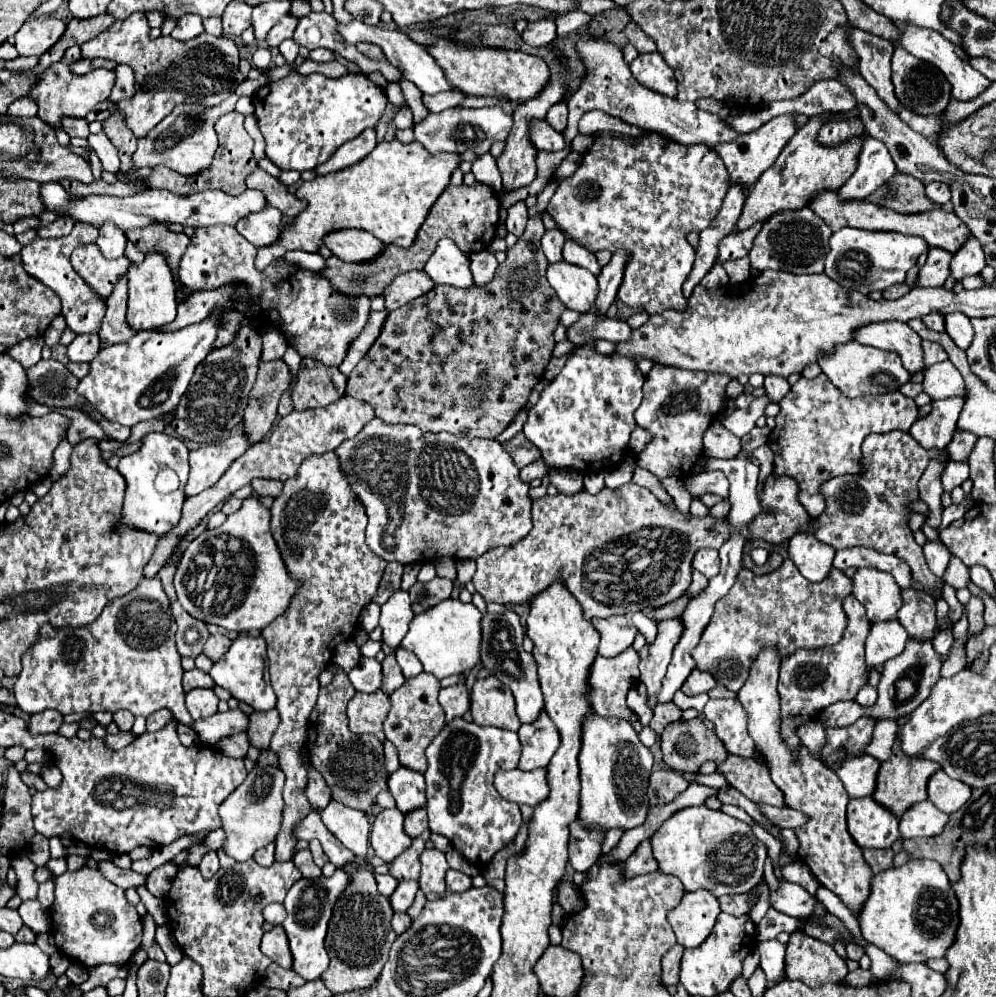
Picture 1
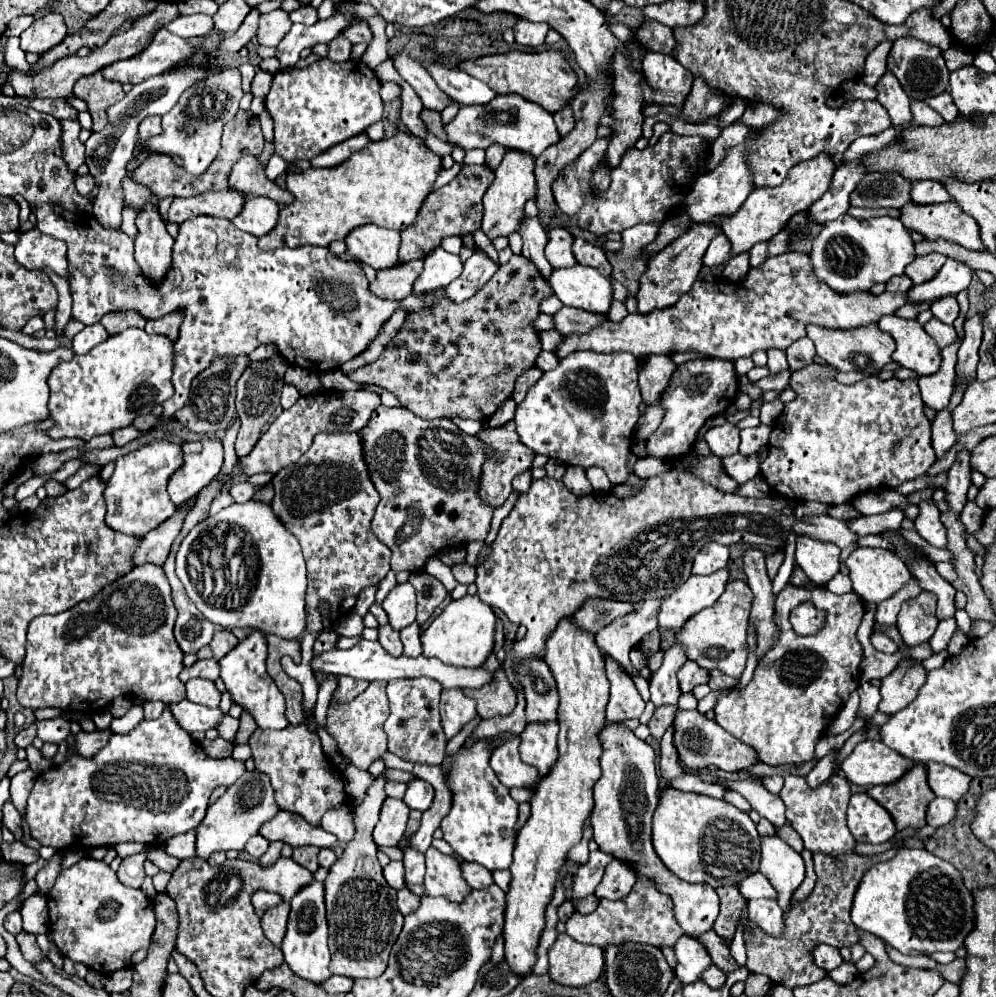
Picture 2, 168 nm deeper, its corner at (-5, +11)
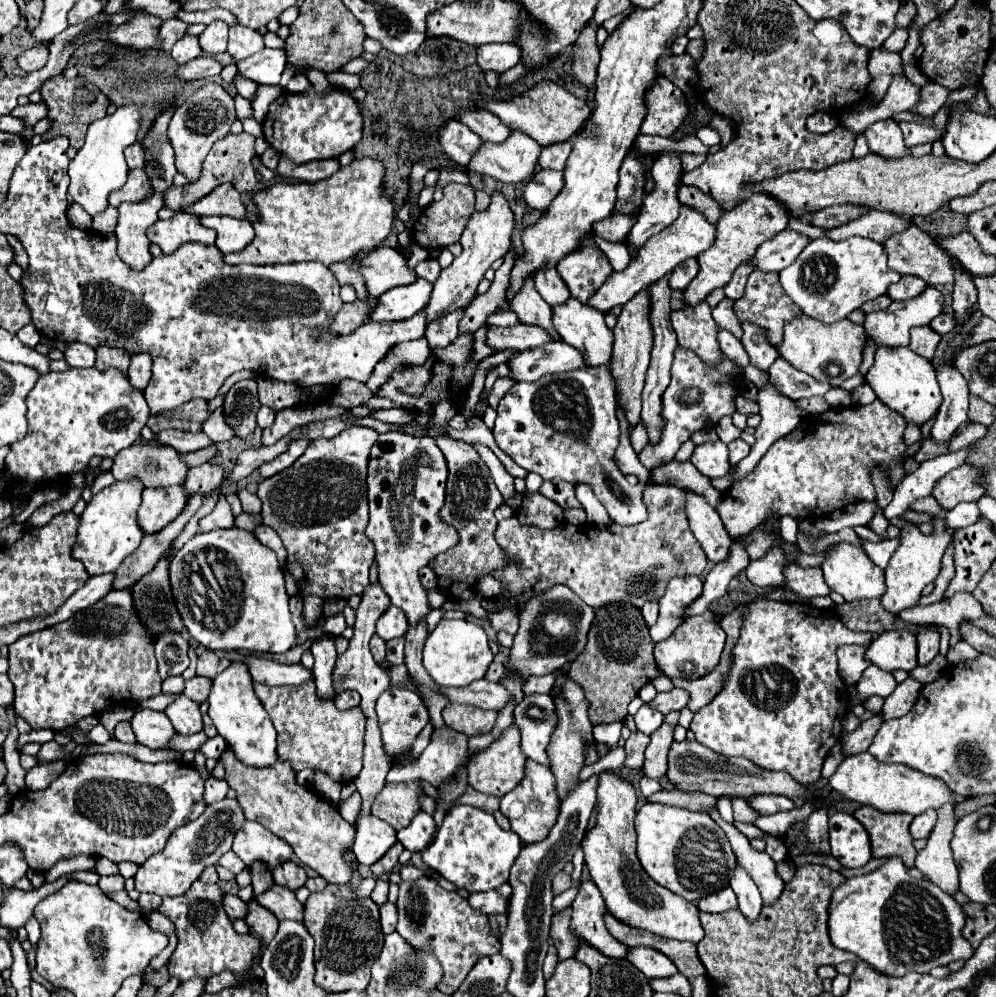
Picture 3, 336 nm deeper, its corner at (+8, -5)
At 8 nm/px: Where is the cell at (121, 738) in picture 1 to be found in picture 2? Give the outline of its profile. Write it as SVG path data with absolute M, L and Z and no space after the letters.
M95 730L95 732L79 732L75 750L81 756L93 756L97 750L101 750L107 740L113 736L111 730Z

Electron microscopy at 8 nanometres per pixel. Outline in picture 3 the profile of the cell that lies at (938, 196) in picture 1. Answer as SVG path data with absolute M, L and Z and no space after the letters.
M870 210L856 220L850 220L842 226L830 228L826 232L826 238L838 242L838 240L846 240L850 236L862 236L862 238L870 238L870 240L876 240L876 242L884 242L894 232L906 230L910 224L912 222L908 218L900 218L900 216L894 216L894 214L888 214L888 212Z

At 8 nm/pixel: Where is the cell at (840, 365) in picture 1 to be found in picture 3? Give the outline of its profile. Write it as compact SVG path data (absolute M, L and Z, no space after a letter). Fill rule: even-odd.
M806 314L796 316L790 324L786 324L784 328L784 336L782 336L782 344L778 344L778 354L788 362L794 364L794 368L814 376L816 380L830 380L834 384L840 384L842 380L858 374L858 368L862 364L862 352L864 352L864 344L866 344L866 336L864 336L864 328L860 324L846 320L838 320L834 324L822 324L820 320L814 320ZM828 362L834 362L842 368L838 378L830 378L824 372L824 366Z

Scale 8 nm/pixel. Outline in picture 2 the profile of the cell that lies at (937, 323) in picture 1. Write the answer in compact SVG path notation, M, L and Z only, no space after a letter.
M945 296L937 302L933 302L931 306L931 312L935 318L939 318L941 322L945 324L953 324L955 318L959 316L959 306L957 306L957 300L953 296Z

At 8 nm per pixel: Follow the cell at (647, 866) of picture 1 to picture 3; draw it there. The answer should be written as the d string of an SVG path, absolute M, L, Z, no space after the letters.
M592 880L582 882L580 892L572 902L570 932L576 934L580 940L586 940L586 944L590 944L608 958L624 958L628 946L620 944L614 936L608 934L602 922L602 912L606 912L606 904L596 884Z

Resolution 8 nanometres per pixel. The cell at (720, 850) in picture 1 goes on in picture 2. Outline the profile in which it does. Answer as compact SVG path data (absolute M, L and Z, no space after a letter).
M669 788L653 814L653 846L661 862L685 882L705 882L713 888L739 884L759 870L761 838L755 822L725 800Z

